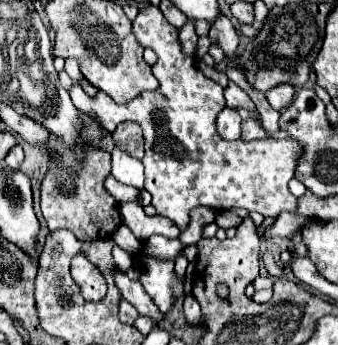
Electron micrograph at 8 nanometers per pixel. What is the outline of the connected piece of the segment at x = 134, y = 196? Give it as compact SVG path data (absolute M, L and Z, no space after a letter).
M112 176L106 178L106 190L120 202L138 202L140 204L140 192L134 188L134 186L126 186L126 184L120 184L118 180L114 180Z

